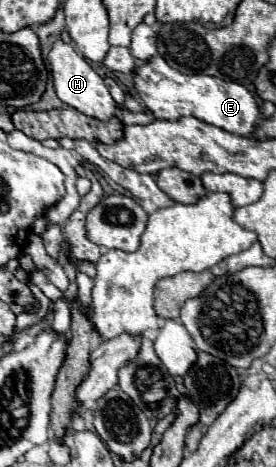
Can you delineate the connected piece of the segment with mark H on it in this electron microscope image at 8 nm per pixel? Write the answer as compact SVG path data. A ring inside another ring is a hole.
M57 40L49 52L49 64L51 64L55 92L67 106L97 120L111 120L113 116L117 116L119 112L117 102L111 98L107 86L103 84L103 78L89 66L89 62L75 50L73 44L65 44L63 40Z

